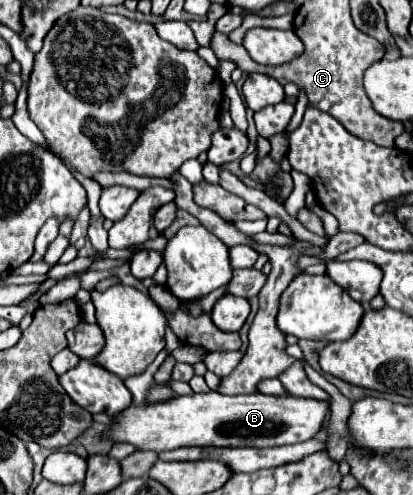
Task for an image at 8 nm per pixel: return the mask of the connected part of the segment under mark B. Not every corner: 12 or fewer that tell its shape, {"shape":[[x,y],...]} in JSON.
{"shape":[[217,391],[129,407],[141,451],[313,439],[329,401]]}

